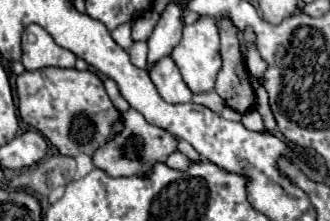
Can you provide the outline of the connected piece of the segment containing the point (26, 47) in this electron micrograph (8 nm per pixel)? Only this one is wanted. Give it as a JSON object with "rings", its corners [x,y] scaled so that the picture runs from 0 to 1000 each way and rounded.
{"rings":[[[88,109],[64,163],[64,281],[76,317],[118,317],[136,299],[221,308],[233,253],[167,199],[167,181],[112,109]]]}

